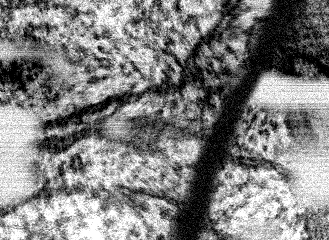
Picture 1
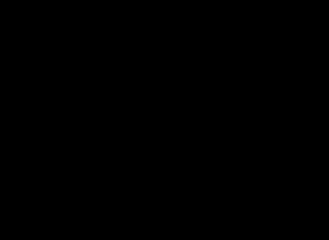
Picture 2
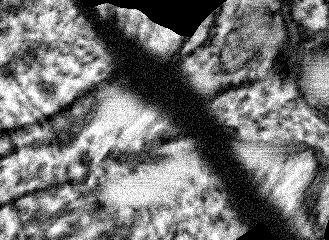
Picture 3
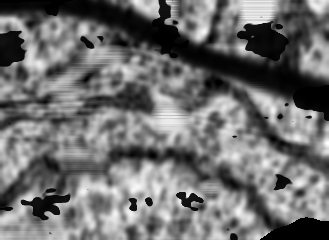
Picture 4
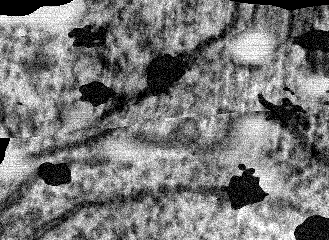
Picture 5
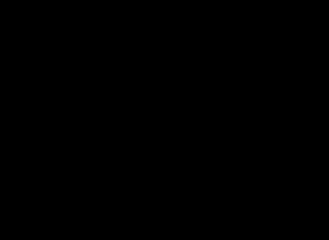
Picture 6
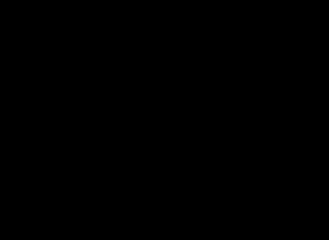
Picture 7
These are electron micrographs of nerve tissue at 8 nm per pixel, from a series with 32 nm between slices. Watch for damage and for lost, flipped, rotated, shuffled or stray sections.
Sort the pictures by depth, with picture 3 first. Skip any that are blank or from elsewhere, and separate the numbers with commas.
3, 1, 5, 4

